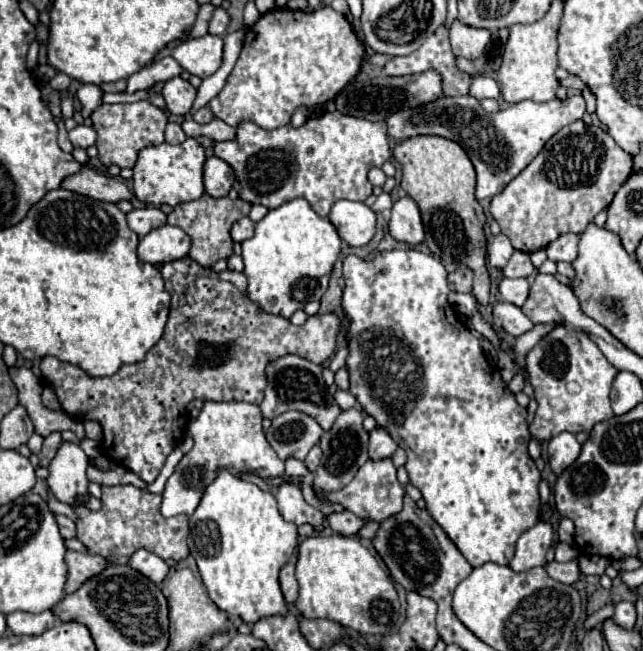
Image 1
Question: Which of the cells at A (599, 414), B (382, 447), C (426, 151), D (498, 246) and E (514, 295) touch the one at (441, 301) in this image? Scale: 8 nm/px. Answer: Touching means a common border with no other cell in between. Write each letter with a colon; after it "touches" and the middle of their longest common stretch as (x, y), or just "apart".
A: touches (529, 431)
B: touches (389, 434)
C: touches (437, 258)
D: apart
E: apart

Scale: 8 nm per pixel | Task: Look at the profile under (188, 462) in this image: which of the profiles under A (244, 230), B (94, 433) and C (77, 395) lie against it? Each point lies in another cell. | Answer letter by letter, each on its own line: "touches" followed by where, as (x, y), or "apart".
A: apart
B: apart
C: touches (231, 401)

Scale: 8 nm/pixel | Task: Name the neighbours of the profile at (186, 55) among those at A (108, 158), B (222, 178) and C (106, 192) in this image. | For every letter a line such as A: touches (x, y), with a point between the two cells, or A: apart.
A: apart
B: apart
C: apart

